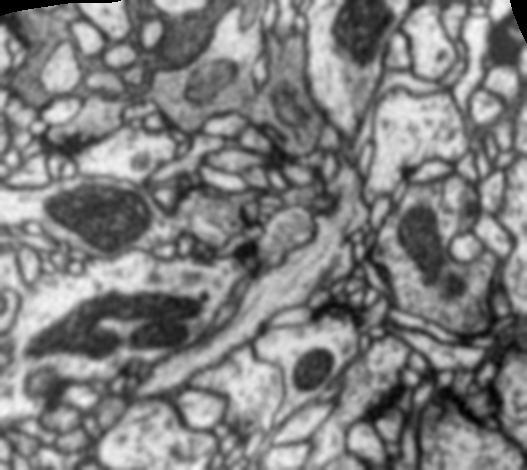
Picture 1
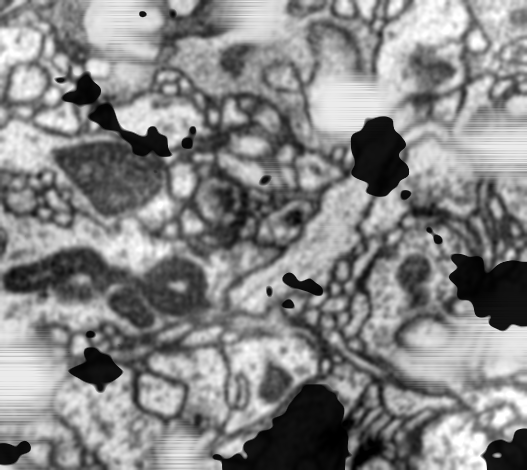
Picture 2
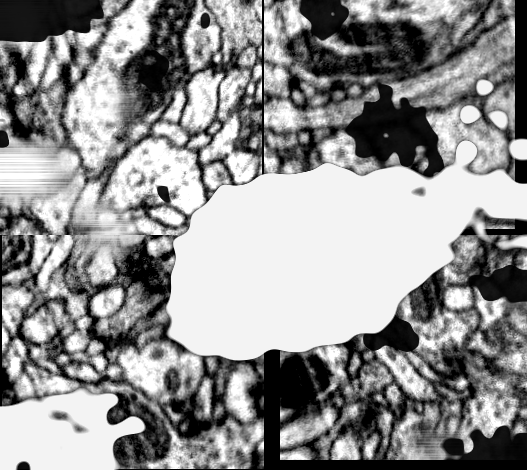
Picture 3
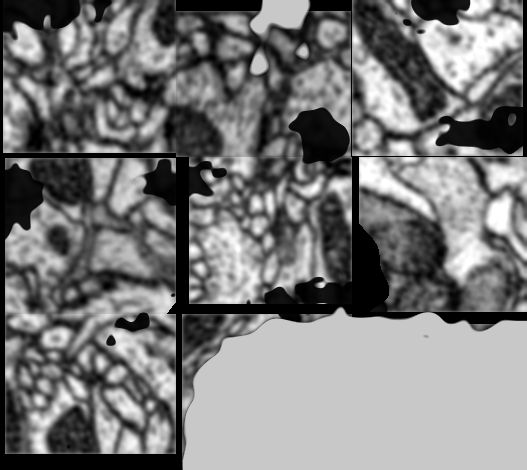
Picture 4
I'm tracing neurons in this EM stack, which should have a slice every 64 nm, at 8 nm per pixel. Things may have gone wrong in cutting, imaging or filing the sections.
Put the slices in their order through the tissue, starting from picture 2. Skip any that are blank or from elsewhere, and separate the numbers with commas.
2, 1, 3, 4

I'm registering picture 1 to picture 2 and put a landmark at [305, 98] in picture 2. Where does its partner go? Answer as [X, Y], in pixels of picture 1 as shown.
[268, 106]

